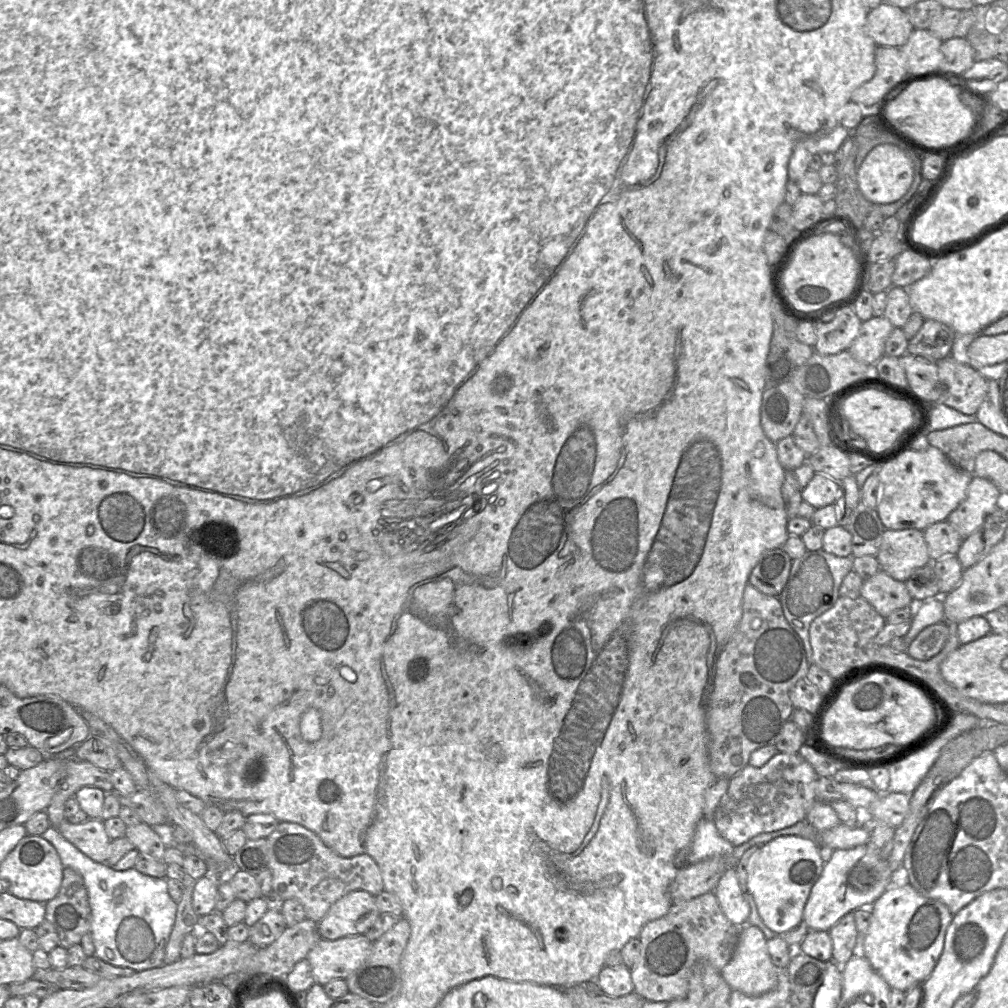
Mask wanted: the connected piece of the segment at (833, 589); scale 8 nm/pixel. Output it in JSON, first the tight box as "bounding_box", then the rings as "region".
{"bounding_box":[778,549,853,666],"region":[[[823,549],[808,551],[798,559],[792,560],[789,577],[778,596],[783,614],[793,630],[801,638],[809,666],[814,664],[813,650],[810,644],[809,629],[812,621],[831,609],[839,596],[844,577],[853,570],[853,557],[838,557]]]}

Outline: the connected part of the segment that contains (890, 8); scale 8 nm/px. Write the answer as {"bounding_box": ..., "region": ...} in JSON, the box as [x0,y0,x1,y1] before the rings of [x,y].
{"bounding_box":[866,1,914,48],"region":[[[885,1],[869,10],[866,29],[877,46],[894,48],[901,48],[914,30],[906,11]]]}

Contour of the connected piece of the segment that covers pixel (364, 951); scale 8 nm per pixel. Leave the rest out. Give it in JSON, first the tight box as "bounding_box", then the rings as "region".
{"bounding_box":[308,935,372,985],"region":[[[349,935],[336,940],[320,938],[308,952],[316,983],[325,985],[334,979],[346,979],[366,960],[372,941],[366,935]]]}

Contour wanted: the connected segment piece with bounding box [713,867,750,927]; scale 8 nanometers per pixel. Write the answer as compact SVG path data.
M728 868L713 891L726 917L736 926L745 926L750 907L740 889L736 870Z

